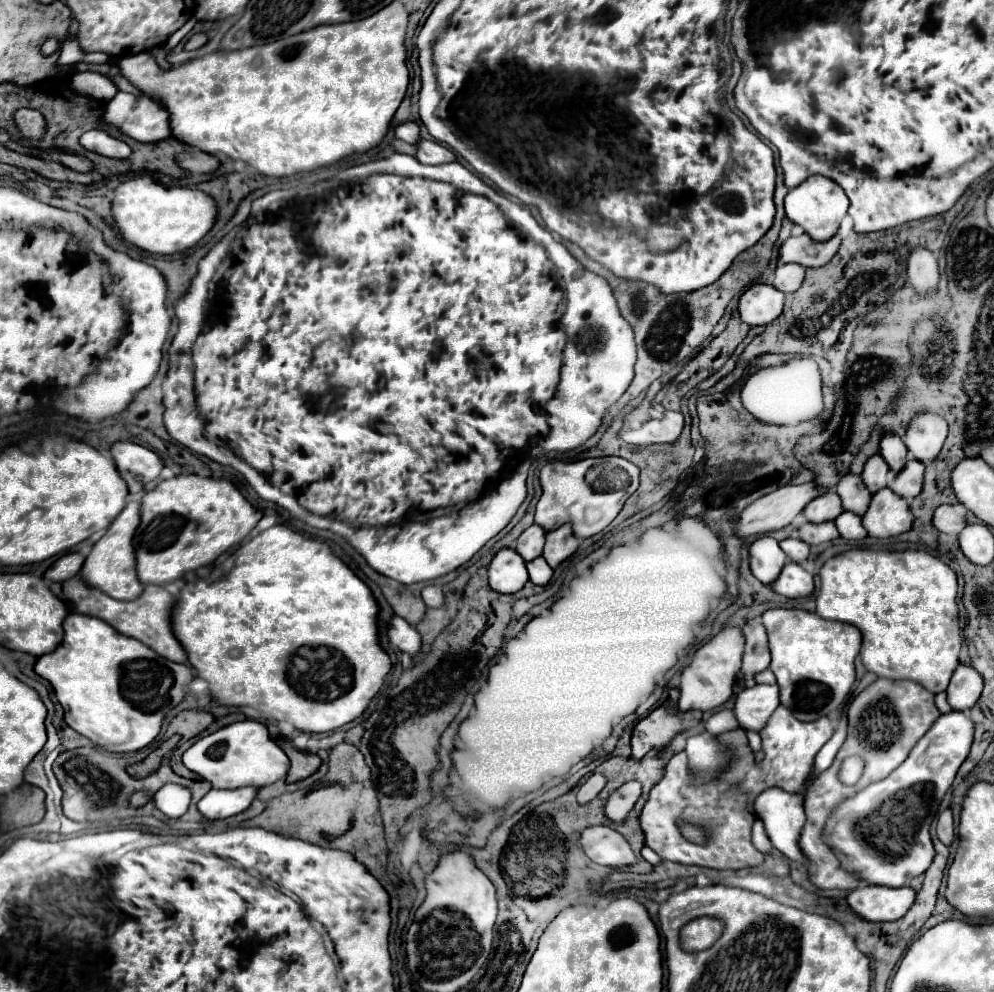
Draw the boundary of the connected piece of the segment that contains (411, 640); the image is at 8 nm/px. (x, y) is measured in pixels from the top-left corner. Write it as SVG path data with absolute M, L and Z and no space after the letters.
M392 615L386 633L388 633L390 645L398 647L400 651L410 655L416 655L420 651L420 633L398 615Z

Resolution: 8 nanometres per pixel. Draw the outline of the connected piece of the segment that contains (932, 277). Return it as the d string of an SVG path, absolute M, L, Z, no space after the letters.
M914 247L908 255L908 281L918 293L930 293L938 285L936 253L926 247Z

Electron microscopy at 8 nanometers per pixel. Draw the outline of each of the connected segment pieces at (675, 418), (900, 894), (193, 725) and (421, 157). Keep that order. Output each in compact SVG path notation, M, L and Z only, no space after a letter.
M666 411L662 419L646 421L640 429L620 433L620 439L632 445L652 445L652 443L674 443L684 427L684 417L680 411Z
M860 885L850 897L850 909L868 923L888 923L900 919L914 903L916 893L910 887L874 887Z
M182 711L176 715L168 725L168 735L182 735L184 739L192 739L194 735L200 735L204 729L210 727L214 717L208 711Z
M418 141L418 151L416 151L416 159L420 163L428 163L428 165L440 165L440 163L450 163L450 161L456 161L454 153L436 143L436 141Z

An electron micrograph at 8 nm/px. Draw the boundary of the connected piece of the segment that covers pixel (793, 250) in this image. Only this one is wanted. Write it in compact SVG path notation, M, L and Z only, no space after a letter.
M806 233L798 237L790 237L780 247L780 257L784 263L800 263L804 267L822 267L826 265L840 247L840 235L834 235L832 239L820 243L812 241Z

